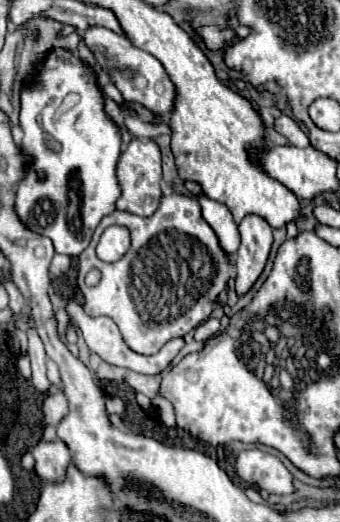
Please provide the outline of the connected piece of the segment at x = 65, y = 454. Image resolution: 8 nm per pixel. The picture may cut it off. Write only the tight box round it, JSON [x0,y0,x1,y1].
[32,440,72,480]

